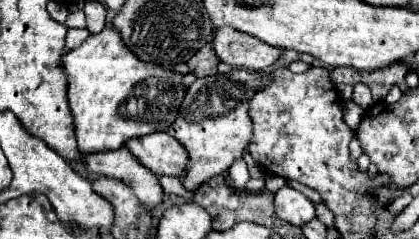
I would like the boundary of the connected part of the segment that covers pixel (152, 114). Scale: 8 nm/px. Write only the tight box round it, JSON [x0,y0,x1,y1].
[62,27,188,155]

